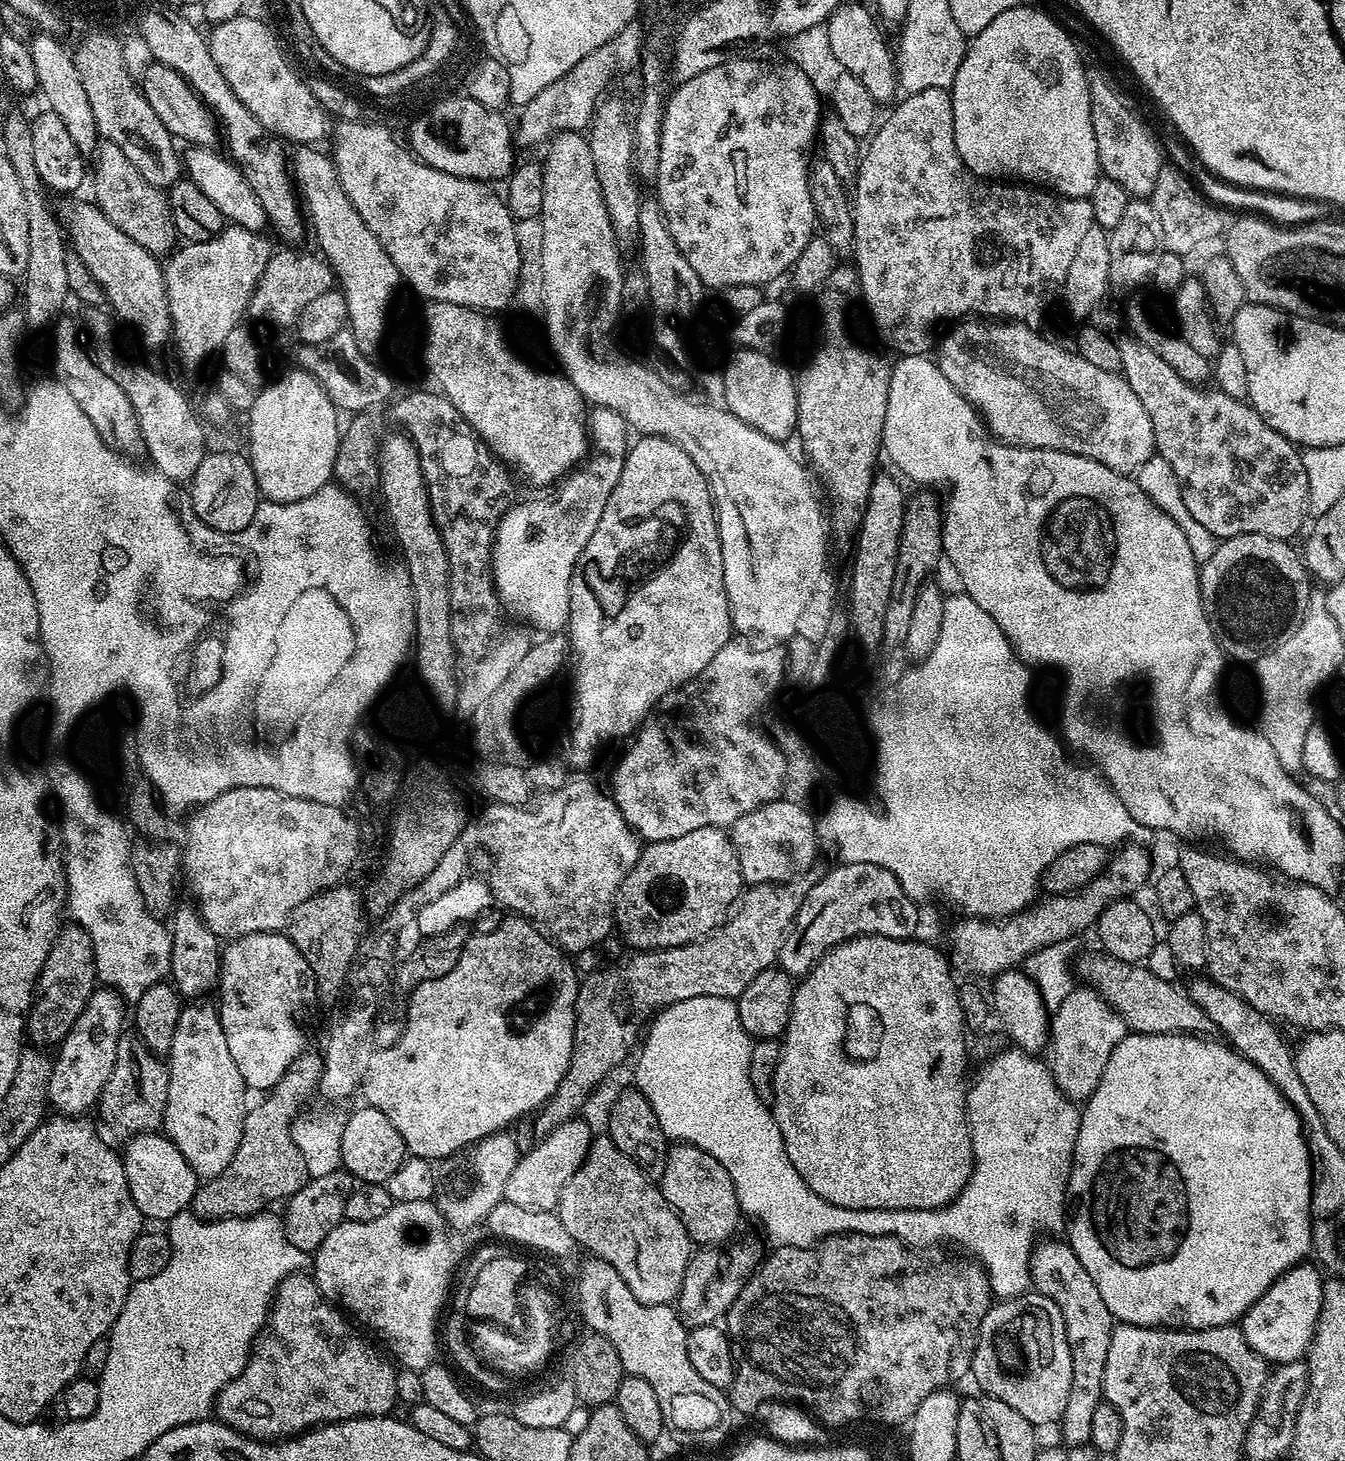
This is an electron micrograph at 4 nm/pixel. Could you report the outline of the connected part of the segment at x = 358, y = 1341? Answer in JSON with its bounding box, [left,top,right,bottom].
[214,1272,398,1442]

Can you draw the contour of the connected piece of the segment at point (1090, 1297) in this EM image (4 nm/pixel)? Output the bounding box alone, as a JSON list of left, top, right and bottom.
[1030,1239,1114,1445]

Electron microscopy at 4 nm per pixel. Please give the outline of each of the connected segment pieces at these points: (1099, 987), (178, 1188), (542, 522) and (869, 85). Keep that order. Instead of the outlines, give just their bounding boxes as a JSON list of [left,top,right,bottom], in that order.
[[1074,950,1213,1034],[122,1132,198,1222],[492,407,630,630],[826,2,898,106]]

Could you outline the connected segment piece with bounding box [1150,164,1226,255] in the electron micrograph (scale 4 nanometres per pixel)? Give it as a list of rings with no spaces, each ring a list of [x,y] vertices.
[[[1171,164],[1161,165],[1158,182],[1150,197],[1150,203],[1161,219],[1165,249],[1180,255],[1202,240],[1222,236],[1226,226],[1219,214],[1221,211],[1192,182],[1191,185],[1188,179],[1190,178],[1179,168]]]

